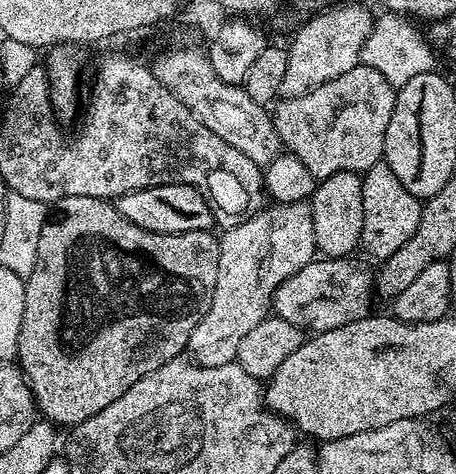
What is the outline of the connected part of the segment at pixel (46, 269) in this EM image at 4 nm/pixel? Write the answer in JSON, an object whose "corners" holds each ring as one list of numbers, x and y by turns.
{"corners":[[67,196,52,207,51,213,43,224,43,232,39,232,39,256,35,260,35,268,31,276,25,279,25,307,23,308,23,324,19,332,16,361,33,389,33,400,38,411,41,410,48,421,61,428,72,428,83,420,95,416,95,412,103,412,107,404,119,400,135,380,143,380,147,372,155,372,172,358,182,357,189,345,191,332,195,332,195,324,203,320,207,308,211,304,211,296,215,292,215,276,219,272,219,238,208,230,199,232,179,232,178,234,160,234,147,232,147,228,139,228,139,224,131,224,125,216,117,211,112,201,91,196]]}

